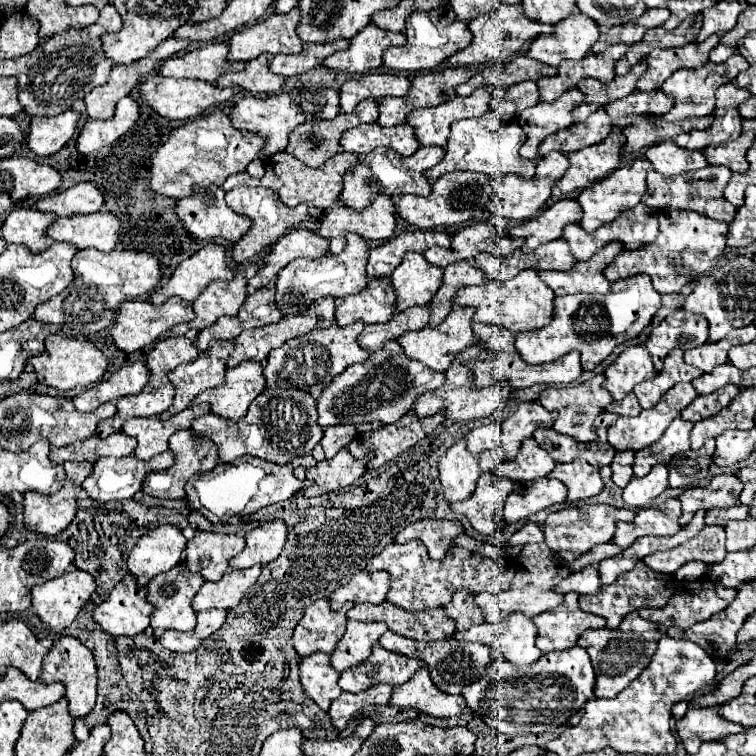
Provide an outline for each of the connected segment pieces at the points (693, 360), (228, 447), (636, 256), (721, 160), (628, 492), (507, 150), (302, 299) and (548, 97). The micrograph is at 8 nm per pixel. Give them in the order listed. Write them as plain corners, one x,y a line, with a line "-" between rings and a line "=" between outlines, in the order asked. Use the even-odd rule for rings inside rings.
721,340
721,342
715,342
715,344
697,346
697,348
685,352
685,362
695,366
695,368
699,368
701,372
711,372
715,366
729,362
729,358
727,358
729,346
731,344
727,340
=
267,388
249,406
249,412
237,420
225,420
217,414
207,414
195,420
191,426
193,436
209,438
217,446
221,462
233,462
239,456
257,456
275,464
289,464
293,458
311,454
315,444
323,436
323,428
317,424
315,398
295,388
=
669,210
659,214
659,236
653,244
645,244
637,250
621,252
605,270
605,278
609,282
629,278
635,274
647,274
653,280
653,288
659,294
675,294
685,284
701,276
699,272
709,272
717,258
725,250
727,240
727,224
717,220
707,220
707,216
699,216
697,212
687,210
=
731,139
731,146
713,146
709,144
703,154
707,156
709,166
727,166
731,172
745,172
749,168
746,153
754,142
752,139
=
655,464
655,468
651,468
651,472
645,478
633,478
627,484
627,488
623,490
623,500
629,506
645,506
667,488
667,466
=
485,112
479,118
467,118
467,120
455,120
451,124
451,136
447,140
445,156
443,160
433,166
431,170
425,172
425,178
429,182
435,182
439,176
447,172
457,172
457,170
471,170
471,172
483,172
493,178
503,178
507,174
517,174
523,178
535,176
535,162
525,160
519,156
519,148
525,144
527,136
519,128
519,124
509,124
501,122
495,112
=
349,234
347,236
347,244
345,250
341,254
325,254
317,260
293,260
289,266
285,266
277,280
275,280
275,304
277,308
285,314
299,314
305,312
315,300
331,296
331,298
345,298
351,294
357,294
363,290
363,286
367,284
367,272
365,272
365,264
367,264
367,256
369,256
369,248
367,242
363,238
359,238
357,234
=
561,74
553,76
553,78
543,78
539,80
539,100
543,102
555,102
555,92
559,92
559,88
555,88
555,80
559,80

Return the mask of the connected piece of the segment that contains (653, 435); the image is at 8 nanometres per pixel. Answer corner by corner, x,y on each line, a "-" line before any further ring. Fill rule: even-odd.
691,386
687,388
687,394
679,388
671,388
663,400
655,408
641,410
635,418
619,418
609,428
609,444
617,450
641,450
645,446
651,446
661,438
661,434
667,430
667,426
677,418
677,414
683,410
683,402
689,398
691,402

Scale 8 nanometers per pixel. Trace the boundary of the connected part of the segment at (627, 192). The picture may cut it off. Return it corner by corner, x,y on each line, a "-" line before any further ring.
637,158
633,160
629,166
623,166
623,168
617,168
611,176
591,184
591,188
585,188
579,196
577,196
577,202
581,204
583,208
583,218
581,218
581,226
585,228
585,232
595,232
599,226
615,220
615,216
621,212
621,210
627,210
627,208
633,208
635,204
639,204
647,184
645,184
645,176
647,176
647,170
651,168
651,164
645,160
645,158

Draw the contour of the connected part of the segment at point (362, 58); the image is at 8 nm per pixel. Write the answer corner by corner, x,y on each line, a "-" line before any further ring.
367,24
357,36
349,40
349,48
335,52
323,60
325,68
345,72
345,74
363,74
371,68
381,66
381,56
389,46
401,46
405,34
381,30
375,24

